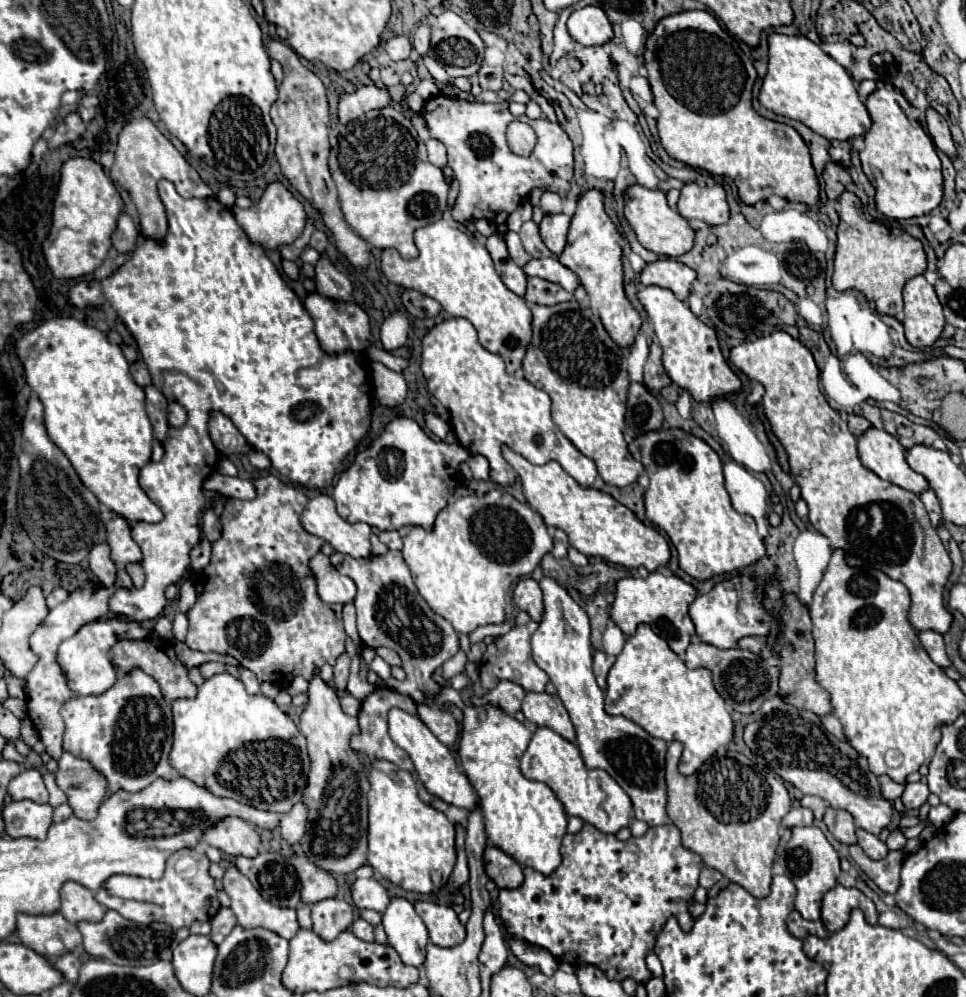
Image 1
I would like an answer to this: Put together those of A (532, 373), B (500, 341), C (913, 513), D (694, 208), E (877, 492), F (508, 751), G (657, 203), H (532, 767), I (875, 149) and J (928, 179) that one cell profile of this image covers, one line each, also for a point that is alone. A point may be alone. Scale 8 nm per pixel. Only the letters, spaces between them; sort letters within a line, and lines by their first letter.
A
B
C E
D
F
G
H
I J

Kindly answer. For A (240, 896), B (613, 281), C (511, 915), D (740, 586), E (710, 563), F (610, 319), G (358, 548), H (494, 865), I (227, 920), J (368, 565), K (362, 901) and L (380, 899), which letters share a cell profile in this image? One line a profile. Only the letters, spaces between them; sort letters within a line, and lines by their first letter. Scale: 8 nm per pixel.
A
B F
C
D
E
G
H
I
J
K L

